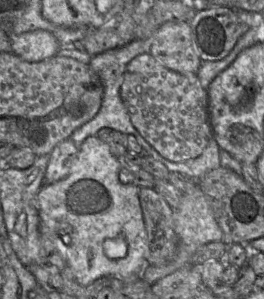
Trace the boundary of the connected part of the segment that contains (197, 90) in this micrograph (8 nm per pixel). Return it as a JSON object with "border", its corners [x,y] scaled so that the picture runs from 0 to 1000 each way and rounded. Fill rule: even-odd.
{"border":[[[568,177],[527,184],[485,214],[458,328],[504,421],[640,538],[735,532],[807,465],[784,298],[761,288],[742,247],[652,237],[595,207]]]}

